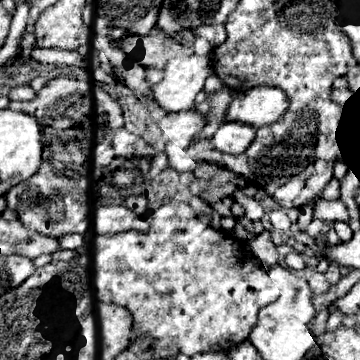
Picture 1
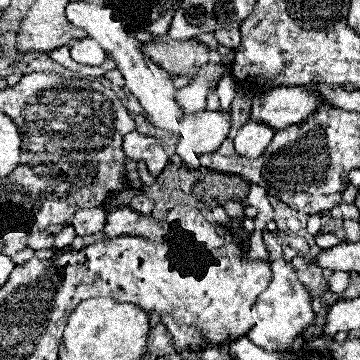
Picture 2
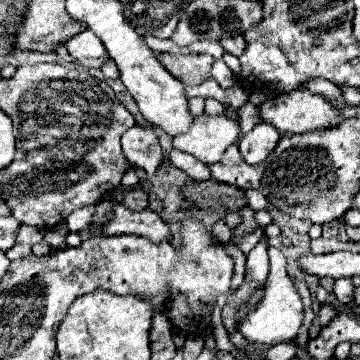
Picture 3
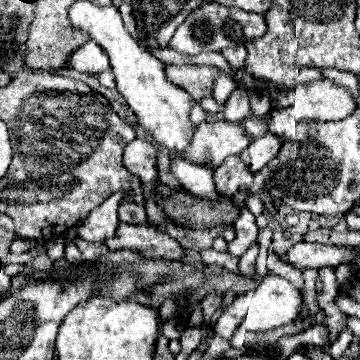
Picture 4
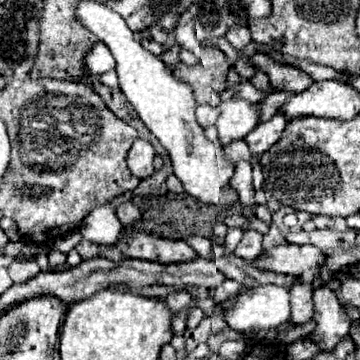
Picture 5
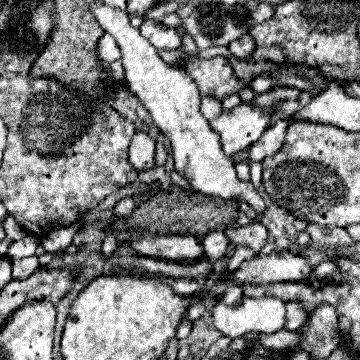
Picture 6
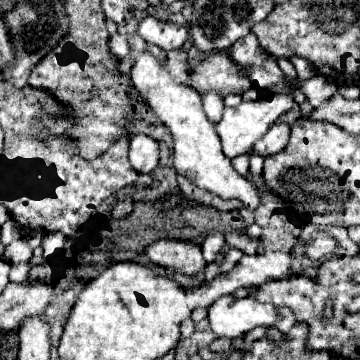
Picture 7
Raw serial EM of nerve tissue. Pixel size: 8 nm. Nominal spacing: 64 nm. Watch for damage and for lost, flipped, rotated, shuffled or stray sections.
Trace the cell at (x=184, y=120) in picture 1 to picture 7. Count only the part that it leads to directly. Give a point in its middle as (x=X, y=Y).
(x=243, y=126)

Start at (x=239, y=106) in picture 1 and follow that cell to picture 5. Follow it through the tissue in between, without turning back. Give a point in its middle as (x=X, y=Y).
(x=332, y=99)

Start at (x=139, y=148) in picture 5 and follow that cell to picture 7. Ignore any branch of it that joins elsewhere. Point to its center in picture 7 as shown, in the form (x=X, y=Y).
(x=144, y=151)

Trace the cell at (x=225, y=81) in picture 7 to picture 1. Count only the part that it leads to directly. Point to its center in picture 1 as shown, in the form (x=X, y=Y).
(x=155, y=51)

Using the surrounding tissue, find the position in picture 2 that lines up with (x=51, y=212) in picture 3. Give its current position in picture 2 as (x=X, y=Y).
(x=54, y=219)

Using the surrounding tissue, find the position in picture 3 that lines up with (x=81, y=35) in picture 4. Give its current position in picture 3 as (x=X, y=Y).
(x=82, y=26)

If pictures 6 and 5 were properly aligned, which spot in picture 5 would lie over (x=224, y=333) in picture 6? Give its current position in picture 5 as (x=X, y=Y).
(x=224, y=324)

